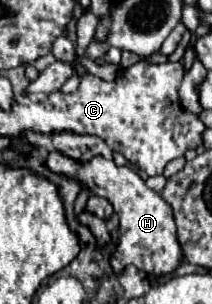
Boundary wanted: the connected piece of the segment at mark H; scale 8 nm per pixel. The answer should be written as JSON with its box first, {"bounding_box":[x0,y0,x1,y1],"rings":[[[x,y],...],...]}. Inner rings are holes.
{"bounding_box":[48,151,184,277],"rings":[[[58,151],[50,153],[48,167],[56,173],[64,173],[80,181],[92,193],[106,197],[112,203],[116,215],[120,217],[120,241],[110,257],[110,265],[116,275],[122,275],[128,265],[138,267],[138,271],[144,271],[148,277],[162,277],[178,269],[184,259],[184,253],[176,237],[172,207],[160,197],[160,193],[146,187],[146,183],[134,169],[118,167],[114,161],[108,161],[104,157],[94,157],[94,161],[80,165]]]}

